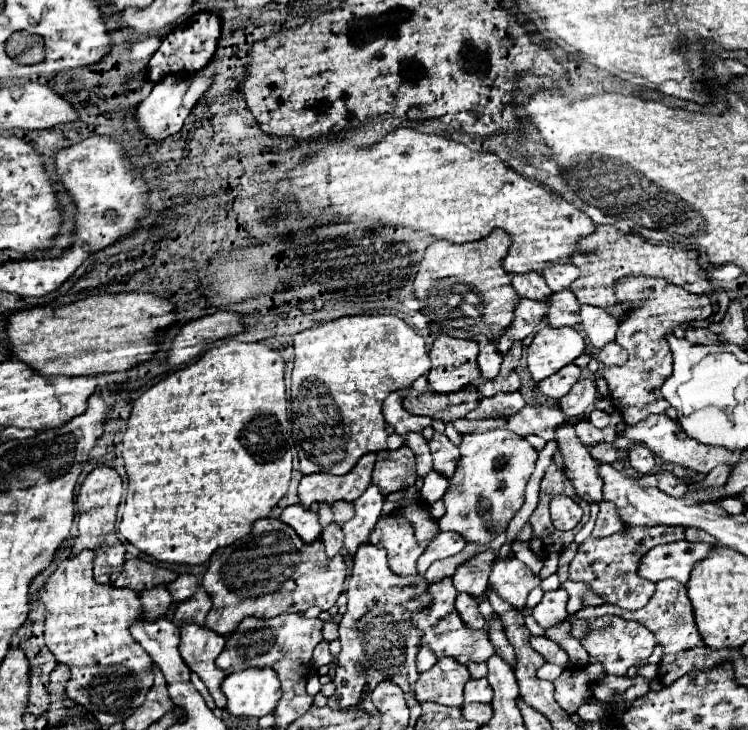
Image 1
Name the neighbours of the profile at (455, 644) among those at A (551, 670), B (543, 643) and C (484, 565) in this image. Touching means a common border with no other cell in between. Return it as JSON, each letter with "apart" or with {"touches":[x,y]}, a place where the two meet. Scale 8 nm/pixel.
{"A":"apart","B":"apart","C":{"touches":[453,585]}}

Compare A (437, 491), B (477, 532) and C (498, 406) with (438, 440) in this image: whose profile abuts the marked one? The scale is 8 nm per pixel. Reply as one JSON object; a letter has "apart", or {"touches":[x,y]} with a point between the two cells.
{"A":{"touches":[441,473]},"B":{"touches":[456,463]},"C":"apart"}

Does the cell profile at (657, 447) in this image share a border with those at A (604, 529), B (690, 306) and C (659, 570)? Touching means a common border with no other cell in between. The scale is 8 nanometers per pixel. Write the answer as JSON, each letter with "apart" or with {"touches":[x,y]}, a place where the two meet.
{"A":"apart","B":{"touches":[639,421]},"C":"apart"}

